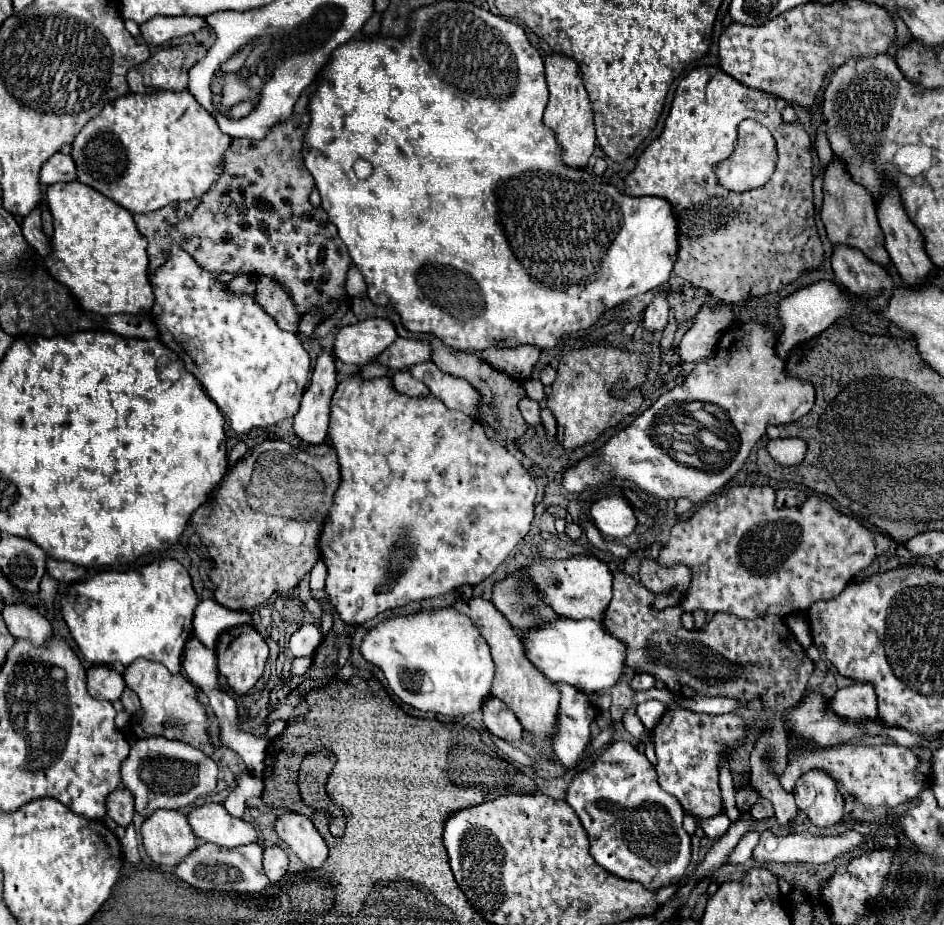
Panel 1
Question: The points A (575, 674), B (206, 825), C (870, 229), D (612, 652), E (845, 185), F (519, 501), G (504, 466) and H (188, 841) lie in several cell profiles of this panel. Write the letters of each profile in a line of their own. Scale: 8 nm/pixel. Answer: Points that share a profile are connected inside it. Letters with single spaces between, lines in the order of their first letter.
A D
B
C E
F G
H

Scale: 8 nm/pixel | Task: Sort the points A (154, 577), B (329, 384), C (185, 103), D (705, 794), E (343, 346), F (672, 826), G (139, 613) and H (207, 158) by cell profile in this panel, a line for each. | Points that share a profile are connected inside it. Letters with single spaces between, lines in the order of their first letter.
A G
B
C H
D
E
F

